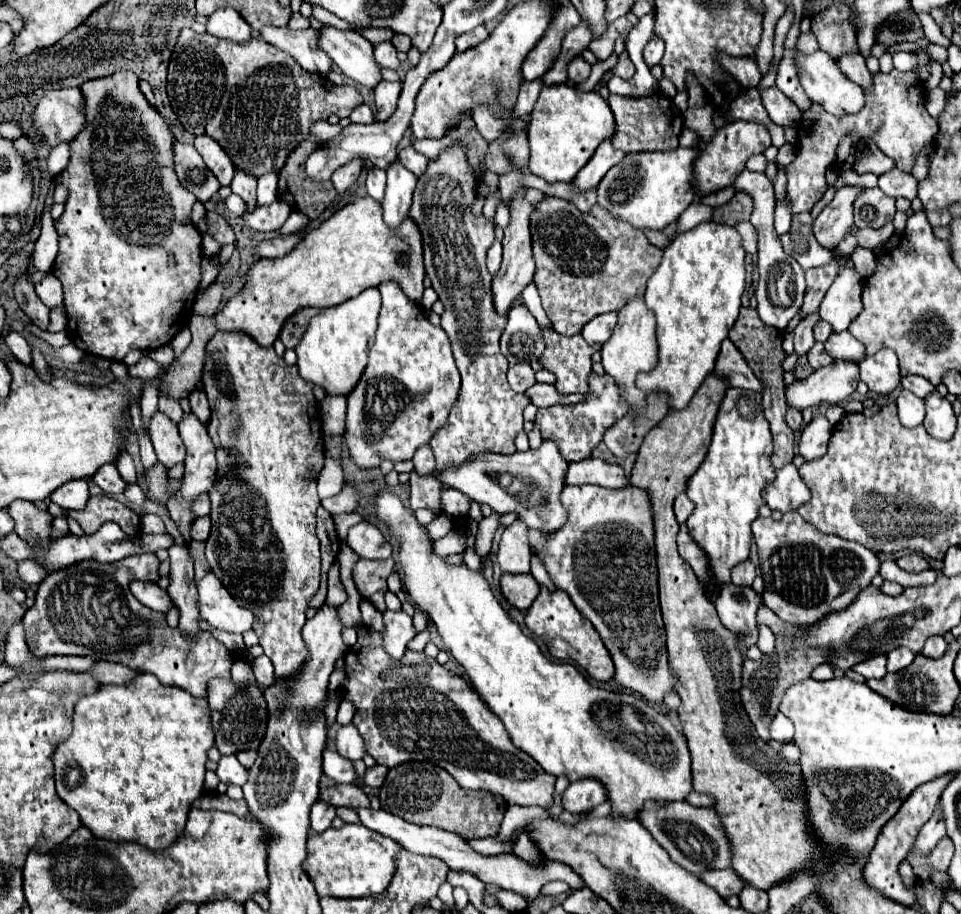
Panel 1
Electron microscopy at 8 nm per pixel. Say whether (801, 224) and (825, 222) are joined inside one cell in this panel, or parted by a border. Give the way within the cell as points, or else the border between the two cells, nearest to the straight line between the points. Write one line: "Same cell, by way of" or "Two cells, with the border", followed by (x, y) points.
Two cells, with the border (815, 220), (813, 222), (813, 234), (816, 236), (818, 243), (822, 245), (822, 247), (828, 248), (829, 250), (833, 250)

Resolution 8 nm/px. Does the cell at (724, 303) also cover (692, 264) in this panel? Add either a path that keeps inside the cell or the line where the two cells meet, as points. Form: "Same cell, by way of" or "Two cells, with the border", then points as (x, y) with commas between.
Same cell, by way of (691, 295)

